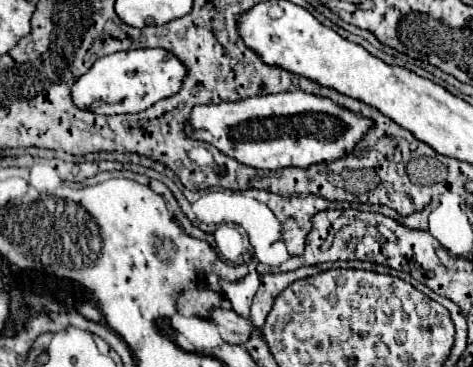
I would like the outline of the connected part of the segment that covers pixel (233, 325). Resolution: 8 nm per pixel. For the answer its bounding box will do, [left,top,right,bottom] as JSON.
[209,306,251,344]

